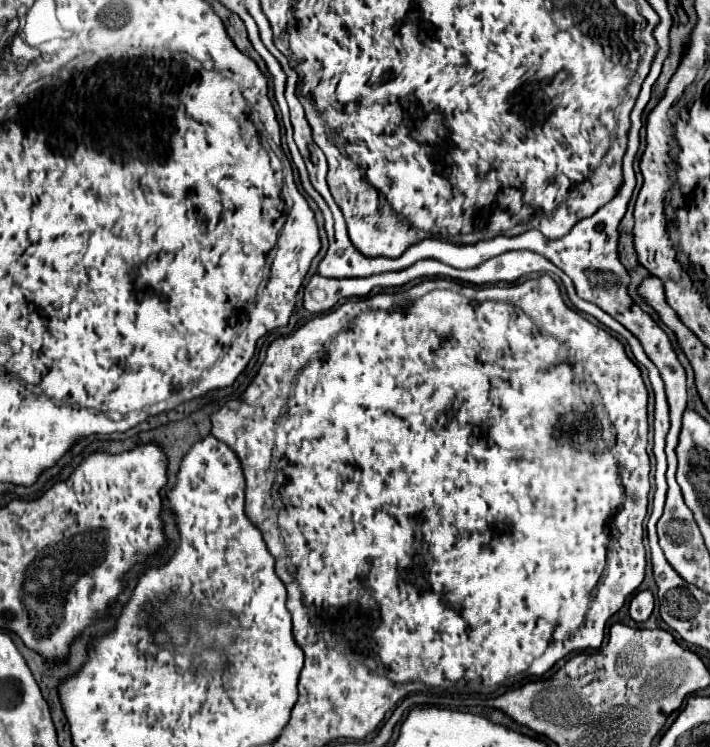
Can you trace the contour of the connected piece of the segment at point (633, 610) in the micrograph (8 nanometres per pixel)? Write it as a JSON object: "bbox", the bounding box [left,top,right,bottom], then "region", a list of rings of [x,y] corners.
{"bbox":[629,591,653,623],"region":[[[639,591],[633,599],[631,599],[631,605],[629,605],[629,615],[637,621],[637,623],[643,623],[651,617],[651,611],[653,611],[653,595],[651,591]]]}

